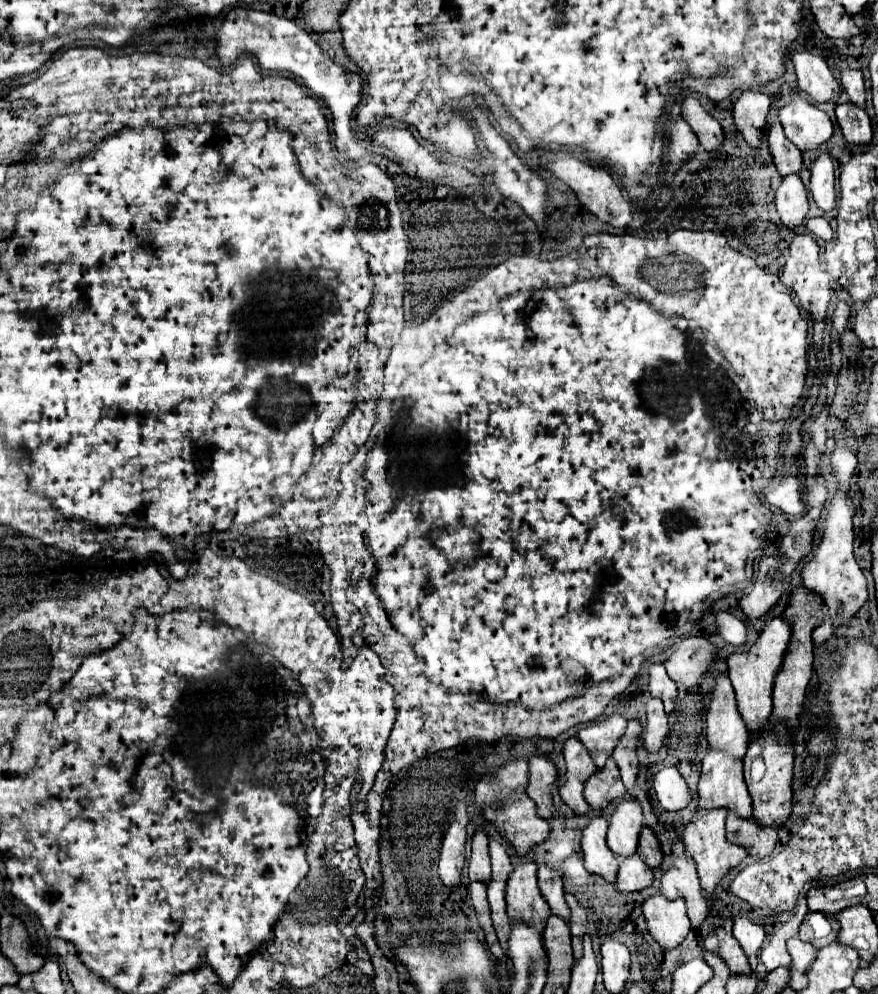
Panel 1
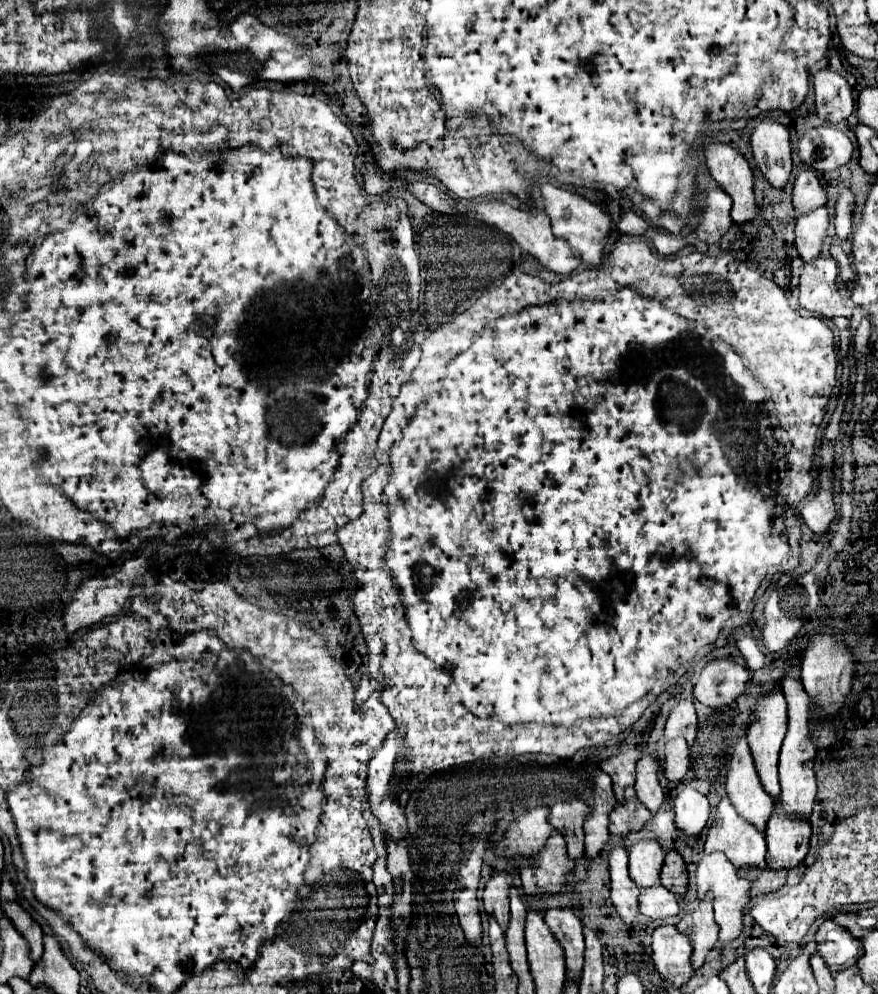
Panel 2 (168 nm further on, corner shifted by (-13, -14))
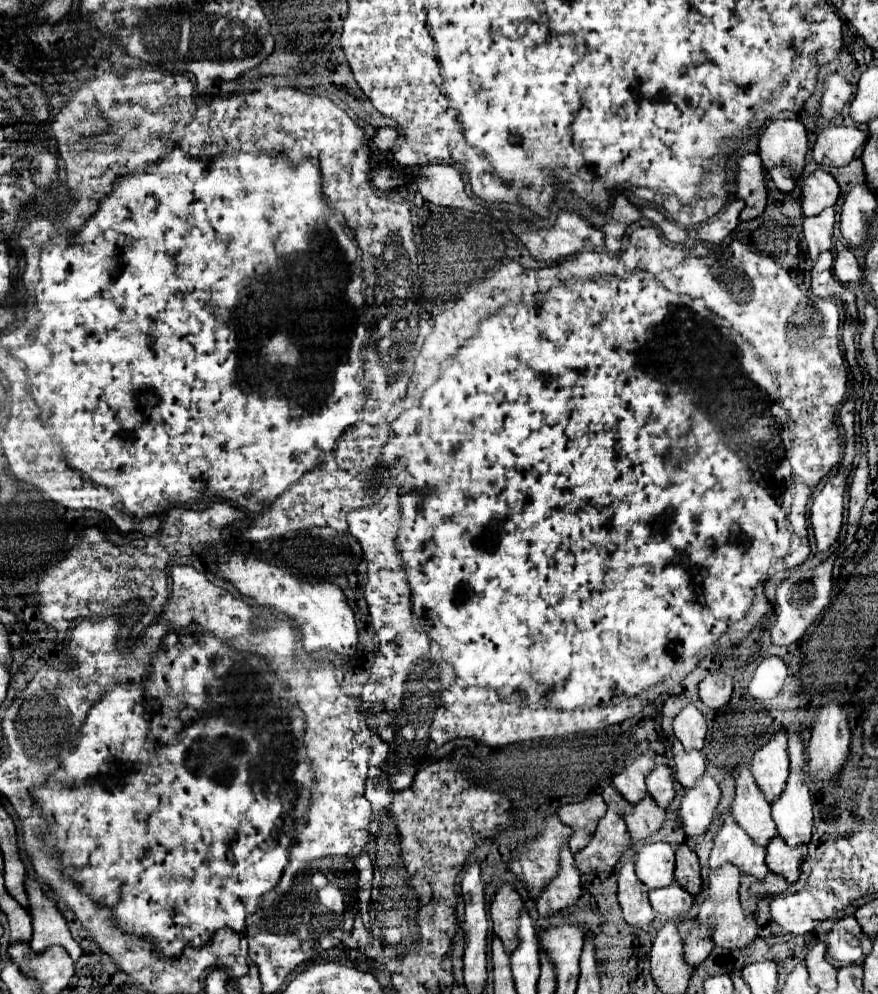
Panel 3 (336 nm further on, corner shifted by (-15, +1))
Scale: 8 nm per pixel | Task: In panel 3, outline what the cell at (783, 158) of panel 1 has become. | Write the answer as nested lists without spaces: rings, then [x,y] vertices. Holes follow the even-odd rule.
[[[817,170],[803,182],[803,214],[817,216],[821,210],[835,206],[839,198],[839,184],[835,178],[825,172]]]

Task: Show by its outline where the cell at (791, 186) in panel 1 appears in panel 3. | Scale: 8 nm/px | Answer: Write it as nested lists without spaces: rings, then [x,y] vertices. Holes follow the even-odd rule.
[[[833,208],[823,210],[815,218],[803,220],[803,234],[811,260],[816,261],[821,252],[833,248],[833,224],[835,224]]]

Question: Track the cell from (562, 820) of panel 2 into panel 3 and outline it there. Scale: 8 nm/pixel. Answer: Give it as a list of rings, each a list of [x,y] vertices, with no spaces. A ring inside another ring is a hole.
[[[593,796],[579,804],[567,804],[559,808],[559,818],[575,832],[575,836],[569,842],[569,850],[573,854],[583,850],[591,842],[597,822],[605,816],[605,812],[607,812],[607,804],[601,796]]]

